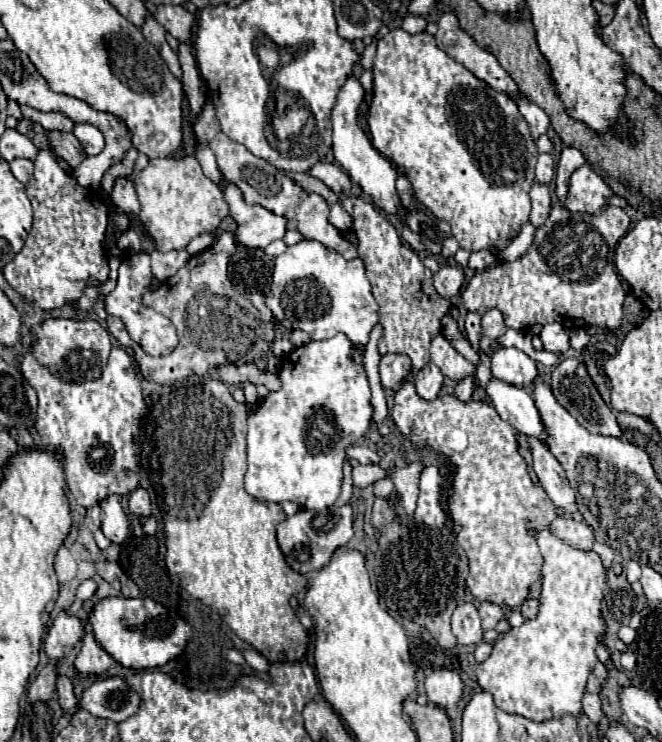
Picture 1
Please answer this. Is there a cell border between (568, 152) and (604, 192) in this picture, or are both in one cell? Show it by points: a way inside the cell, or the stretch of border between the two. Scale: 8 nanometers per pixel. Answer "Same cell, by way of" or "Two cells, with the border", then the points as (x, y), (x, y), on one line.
Two cells, with the border (561, 203), (565, 200), (569, 188), (569, 179), (573, 171), (586, 162)

